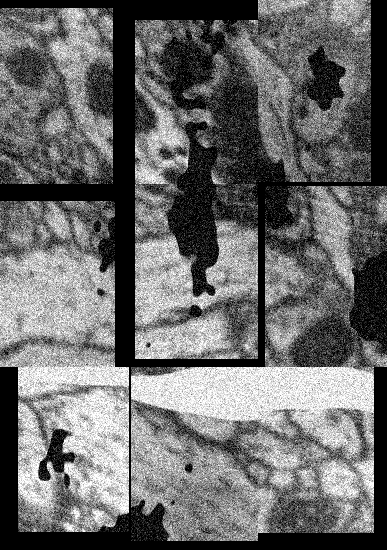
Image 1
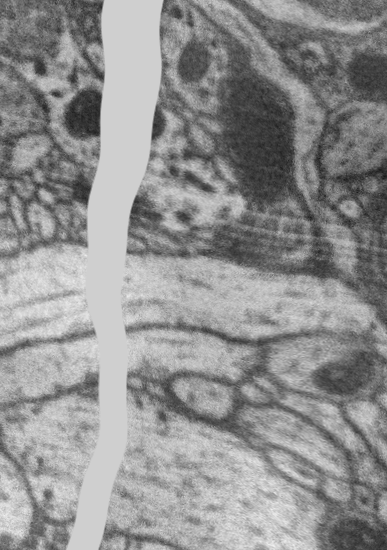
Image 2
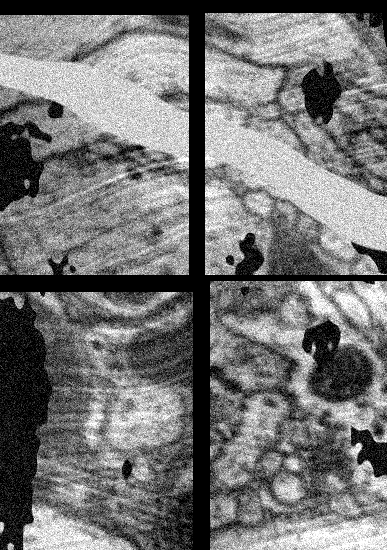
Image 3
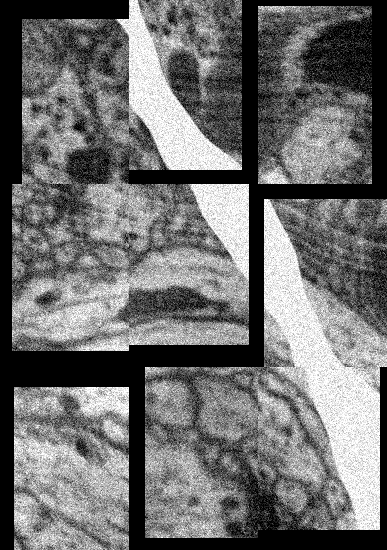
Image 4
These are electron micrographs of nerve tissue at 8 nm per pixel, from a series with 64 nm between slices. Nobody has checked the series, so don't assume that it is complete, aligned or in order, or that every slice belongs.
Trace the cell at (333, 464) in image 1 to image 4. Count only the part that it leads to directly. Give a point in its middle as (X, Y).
(294, 498)

